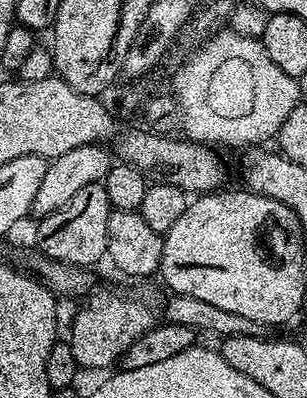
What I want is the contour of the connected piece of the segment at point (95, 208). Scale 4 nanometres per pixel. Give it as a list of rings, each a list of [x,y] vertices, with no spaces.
[[[104,183],[83,186],[67,201],[67,206],[59,206],[49,216],[40,217],[37,223],[36,251],[47,258],[55,258],[55,262],[74,264],[77,268],[88,269],[89,264],[97,264],[106,259],[107,218],[111,209]]]

